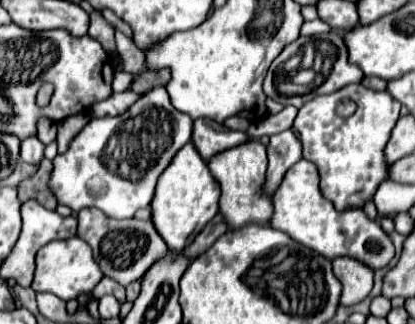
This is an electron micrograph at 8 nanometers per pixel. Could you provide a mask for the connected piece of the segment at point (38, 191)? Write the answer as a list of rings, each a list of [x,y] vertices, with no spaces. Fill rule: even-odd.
[[[45,159],[41,163],[43,165],[39,165],[39,169],[33,175],[29,175],[27,179],[23,179],[19,183],[19,187],[17,187],[19,201],[23,203],[23,201],[29,201],[29,199],[35,199],[43,207],[55,211],[57,199],[55,199],[55,195],[51,195],[51,191],[47,191],[47,175],[51,173],[51,161]]]

